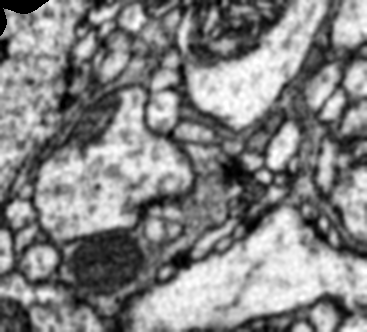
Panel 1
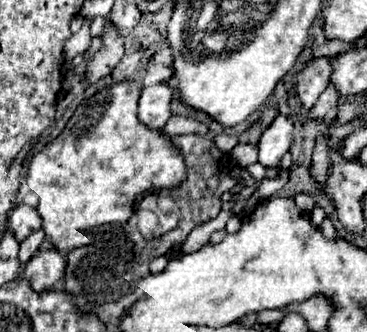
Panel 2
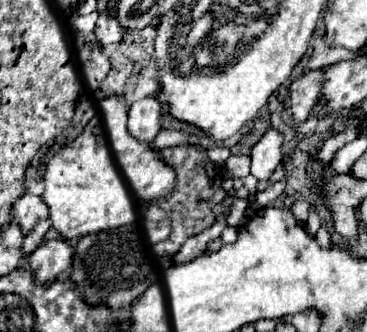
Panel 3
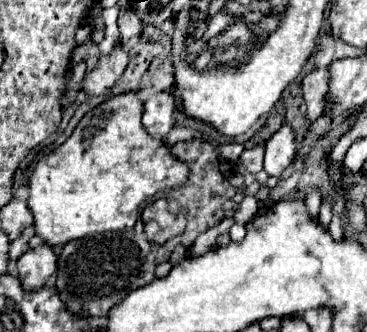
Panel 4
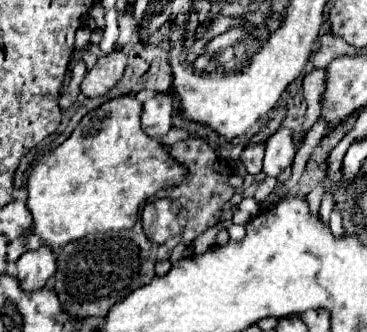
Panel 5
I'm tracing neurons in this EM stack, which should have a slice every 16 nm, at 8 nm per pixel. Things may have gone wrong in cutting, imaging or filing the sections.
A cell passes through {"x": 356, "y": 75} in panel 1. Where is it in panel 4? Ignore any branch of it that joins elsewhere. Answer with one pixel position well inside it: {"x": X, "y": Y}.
{"x": 355, "y": 82}

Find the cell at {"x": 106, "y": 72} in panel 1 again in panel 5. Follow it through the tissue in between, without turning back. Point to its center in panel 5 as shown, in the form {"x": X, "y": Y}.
{"x": 101, "y": 79}

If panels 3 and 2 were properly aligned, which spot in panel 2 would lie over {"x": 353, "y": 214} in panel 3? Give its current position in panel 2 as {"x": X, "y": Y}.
{"x": 358, "y": 203}

